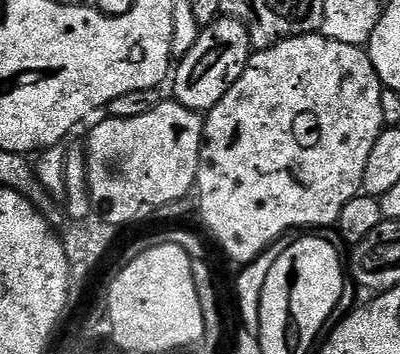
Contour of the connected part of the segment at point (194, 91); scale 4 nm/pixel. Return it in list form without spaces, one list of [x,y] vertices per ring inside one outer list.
[[[220,18],[206,25],[200,31],[193,48],[174,65],[174,99],[181,106],[194,112],[200,114],[210,112],[213,106],[217,106],[217,102],[221,102],[221,98],[225,98],[225,94],[229,94],[233,82],[241,78],[252,55],[251,39],[241,21]]]

